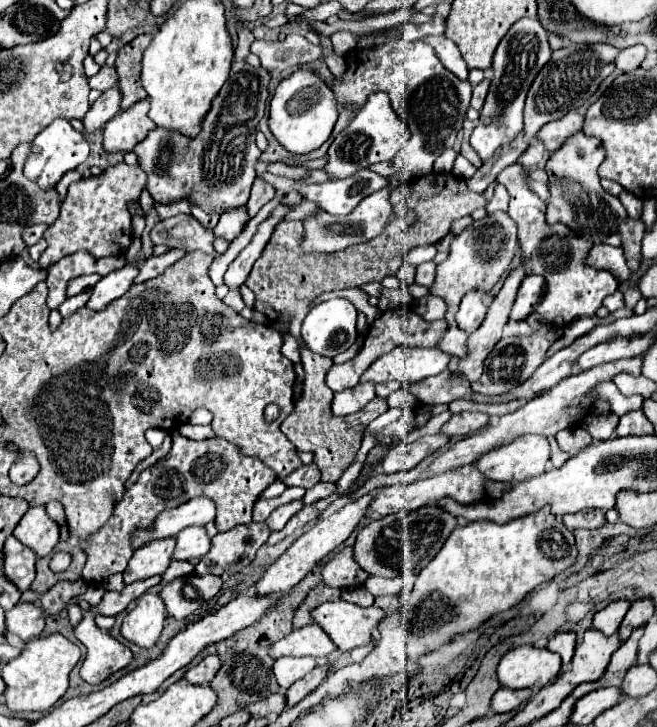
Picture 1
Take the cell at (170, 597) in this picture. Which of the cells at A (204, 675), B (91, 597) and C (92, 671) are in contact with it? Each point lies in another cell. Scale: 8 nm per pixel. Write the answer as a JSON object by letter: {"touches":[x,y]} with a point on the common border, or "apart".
{"A":"apart","B":"apart","C":"apart"}

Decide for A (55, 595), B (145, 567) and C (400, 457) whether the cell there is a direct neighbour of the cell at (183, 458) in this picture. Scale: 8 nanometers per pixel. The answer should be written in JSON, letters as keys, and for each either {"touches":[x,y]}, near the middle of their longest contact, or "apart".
{"A":{"touches":[86,580]},"B":{"touches":[129,561]},"C":"apart"}

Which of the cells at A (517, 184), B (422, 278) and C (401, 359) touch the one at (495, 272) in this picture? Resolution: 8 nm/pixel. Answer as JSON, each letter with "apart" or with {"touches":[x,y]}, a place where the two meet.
{"A":{"touches":[516,229]},"B":{"touches":[434,276]},"C":{"touches":[443,351]}}

